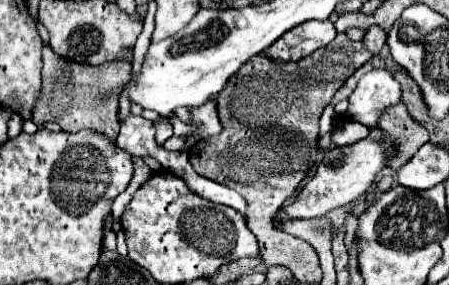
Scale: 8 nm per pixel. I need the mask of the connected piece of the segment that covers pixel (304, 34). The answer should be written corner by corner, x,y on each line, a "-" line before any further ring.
329,19
308,20
284,33
276,44
268,46
268,58
276,62
296,62
314,50
328,46
336,36
334,24

